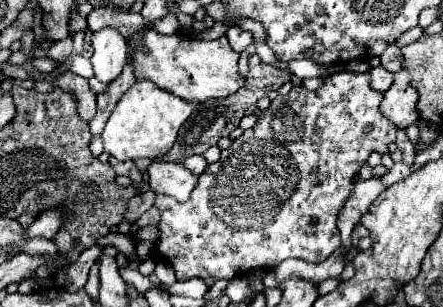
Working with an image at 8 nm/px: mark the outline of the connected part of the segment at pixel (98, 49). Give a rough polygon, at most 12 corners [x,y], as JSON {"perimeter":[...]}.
{"perimeter":[[115,27],[93,35],[95,77],[111,83],[127,63],[125,37]]}

